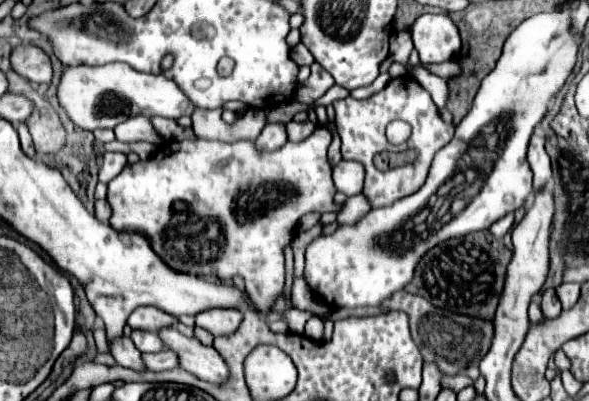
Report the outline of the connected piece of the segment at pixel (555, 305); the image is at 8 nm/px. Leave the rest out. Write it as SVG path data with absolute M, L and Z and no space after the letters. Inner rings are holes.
M545 289L545 291L543 291L541 309L543 309L543 315L545 315L547 319L555 319L555 317L559 317L559 313L561 313L561 301L557 299L555 289Z

